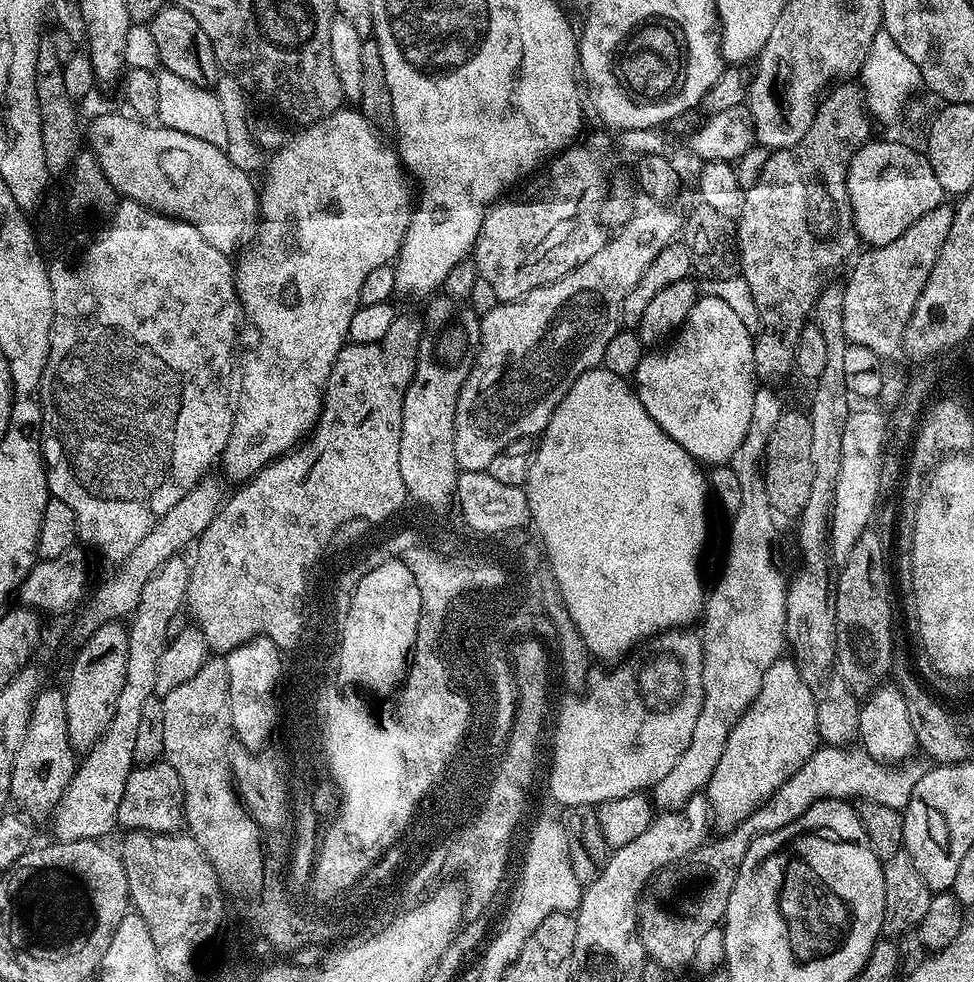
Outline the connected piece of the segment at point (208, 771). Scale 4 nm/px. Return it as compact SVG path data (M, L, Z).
M209 658L202 666L202 670L198 670L198 674L194 674L194 678L190 678L187 682L182 682L182 686L177 686L175 690L170 690L170 694L162 697L159 709L162 714L163 759L170 766L174 766L174 770L178 770L178 778L182 782L182 790L184 791L184 822L187 835L194 837L202 850L202 854L210 857L212 869L215 870L216 877L219 880L230 878L234 885L250 885L262 882L263 872L266 869L266 859L264 860L264 848L260 845L260 840L262 840L261 828L256 824L255 818L248 812L248 809L245 808L240 793L237 792L237 785L234 783L233 777L234 756L228 753L228 747L234 744L234 735L232 733L232 719L230 718L230 670L226 670L226 659Z

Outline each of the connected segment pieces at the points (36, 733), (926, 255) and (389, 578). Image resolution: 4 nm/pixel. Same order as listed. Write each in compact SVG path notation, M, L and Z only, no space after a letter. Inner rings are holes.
M41 687L36 693L36 701L32 703L30 722L22 738L22 746L18 746L18 754L14 754L14 770L10 778L11 799L15 803L17 800L29 817L55 813L77 767L78 752L70 742L64 693L59 687Z
M951 203L940 204L930 214L922 214L894 242L886 242L881 248L869 247L864 250L868 252L861 251L855 257L856 265L848 276L848 284L843 285L842 298L842 330L846 330L849 344L866 346L866 350L874 350L881 358L901 355L906 322L950 234L953 211Z
M400 558L370 569L358 582L338 643L338 669L368 688L395 693L409 669L410 657L419 634L422 598L414 576Z

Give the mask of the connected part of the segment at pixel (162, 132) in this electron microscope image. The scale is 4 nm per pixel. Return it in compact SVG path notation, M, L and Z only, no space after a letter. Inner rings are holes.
M107 110L89 119L84 134L89 151L98 158L98 166L102 166L102 174L106 174L106 182L114 186L117 197L133 200L154 212L194 226L194 230L198 230L214 250L235 253L253 235L258 223L258 188L252 185L253 177L234 166L225 149L192 134L122 114Z

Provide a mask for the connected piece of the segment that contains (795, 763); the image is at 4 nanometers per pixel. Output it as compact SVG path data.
M791 658L776 660L774 666L766 670L766 678L762 678L762 690L758 690L758 698L754 698L754 702L734 726L726 742L726 750L722 750L718 766L714 766L714 774L706 789L706 799L715 826L717 824L722 828L720 830L737 828L753 810L772 797L774 792L790 778L790 774L794 774L813 756L820 743L818 718L810 686L802 682L802 674L798 674L798 666Z

